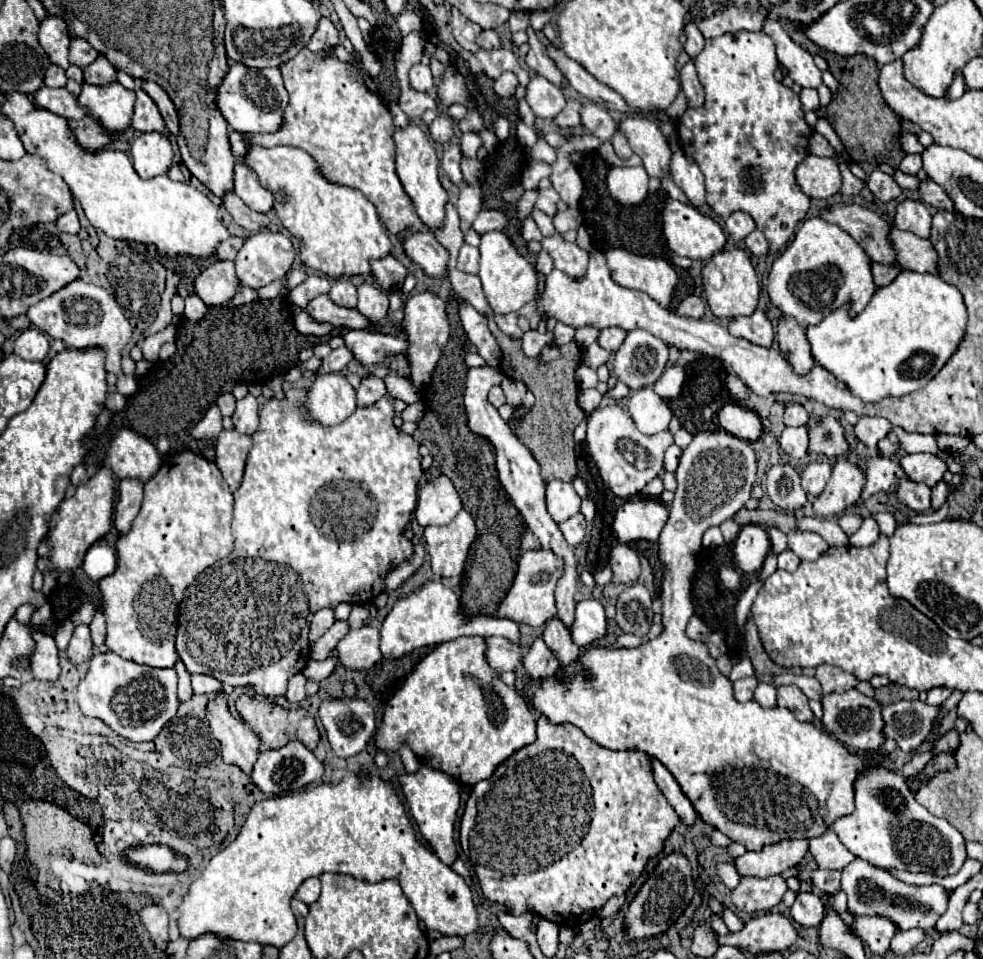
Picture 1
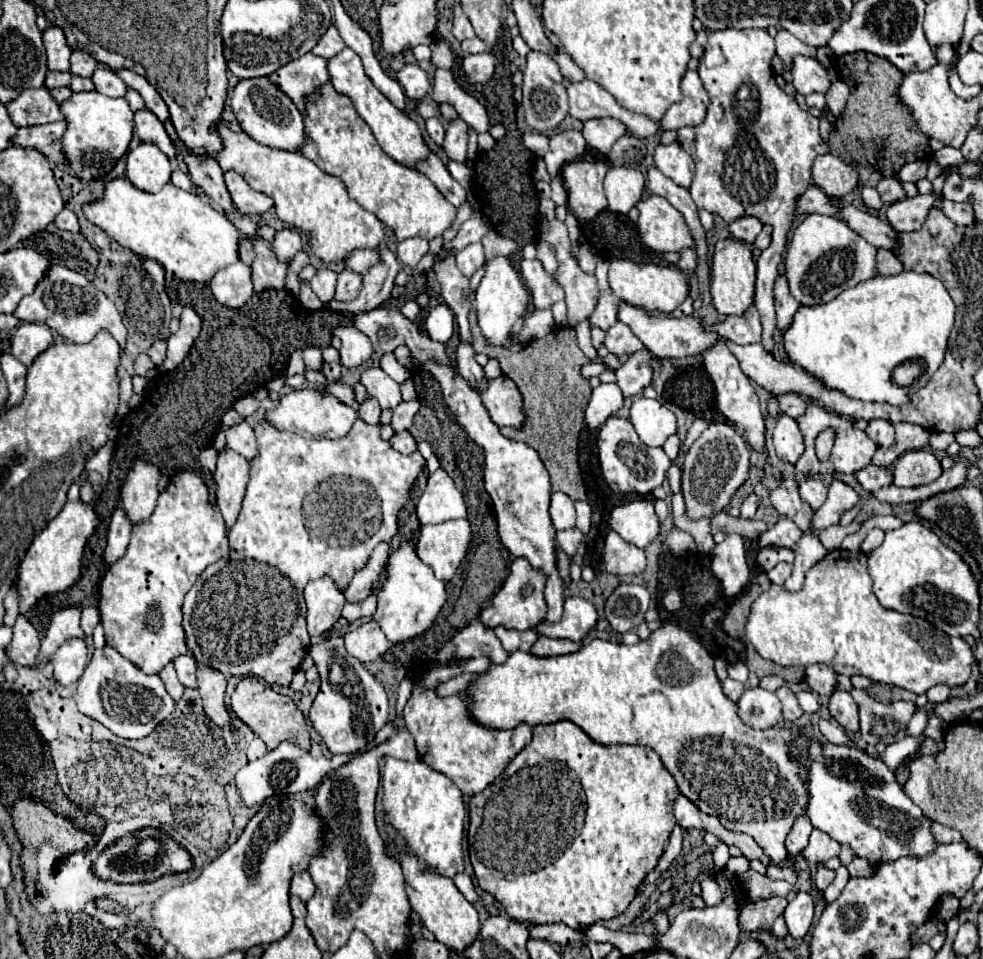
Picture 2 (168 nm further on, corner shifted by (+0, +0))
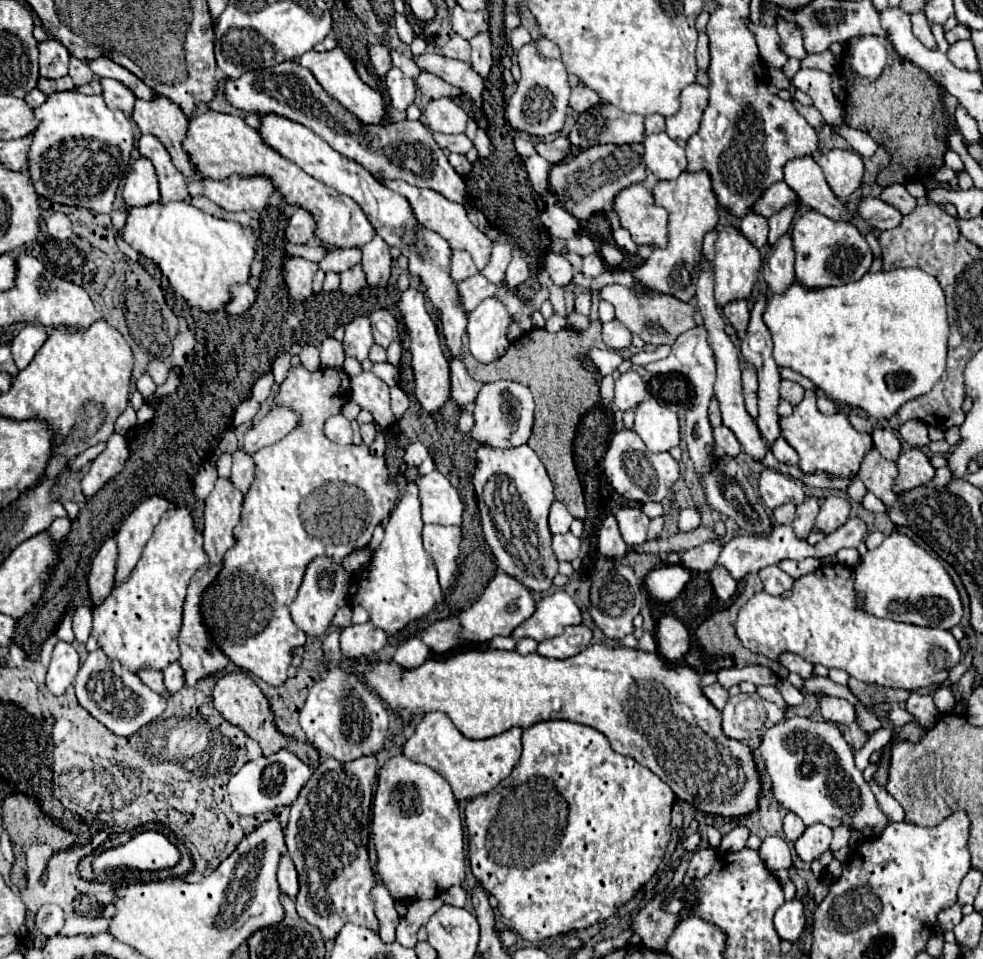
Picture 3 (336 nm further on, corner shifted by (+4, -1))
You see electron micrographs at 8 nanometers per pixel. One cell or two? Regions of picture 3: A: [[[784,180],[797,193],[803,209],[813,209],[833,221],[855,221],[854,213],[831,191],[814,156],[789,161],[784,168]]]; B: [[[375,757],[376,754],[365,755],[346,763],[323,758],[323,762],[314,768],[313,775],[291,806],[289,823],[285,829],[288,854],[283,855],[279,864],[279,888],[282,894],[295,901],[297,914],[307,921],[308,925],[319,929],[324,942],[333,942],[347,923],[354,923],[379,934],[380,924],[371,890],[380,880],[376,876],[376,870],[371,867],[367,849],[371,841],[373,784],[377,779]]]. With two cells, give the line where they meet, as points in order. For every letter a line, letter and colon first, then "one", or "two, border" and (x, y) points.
A: one
B: two, border (288, 853), (297, 873), (299, 885), (294, 899)

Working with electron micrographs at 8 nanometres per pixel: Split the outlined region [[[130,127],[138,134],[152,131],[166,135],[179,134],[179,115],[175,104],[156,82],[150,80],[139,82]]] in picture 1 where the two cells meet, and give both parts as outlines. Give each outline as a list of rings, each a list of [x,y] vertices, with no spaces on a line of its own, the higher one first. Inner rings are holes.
[[[150,80],[139,82],[138,86],[147,92],[153,102],[157,104],[160,116],[162,116],[164,123],[167,125],[168,133],[178,135],[180,132],[179,115],[177,114],[175,104],[173,104],[167,92],[160,88],[159,84]]]
[[[139,86],[136,89],[136,101],[130,127],[134,128],[138,134],[152,131],[169,134],[157,104]]]

